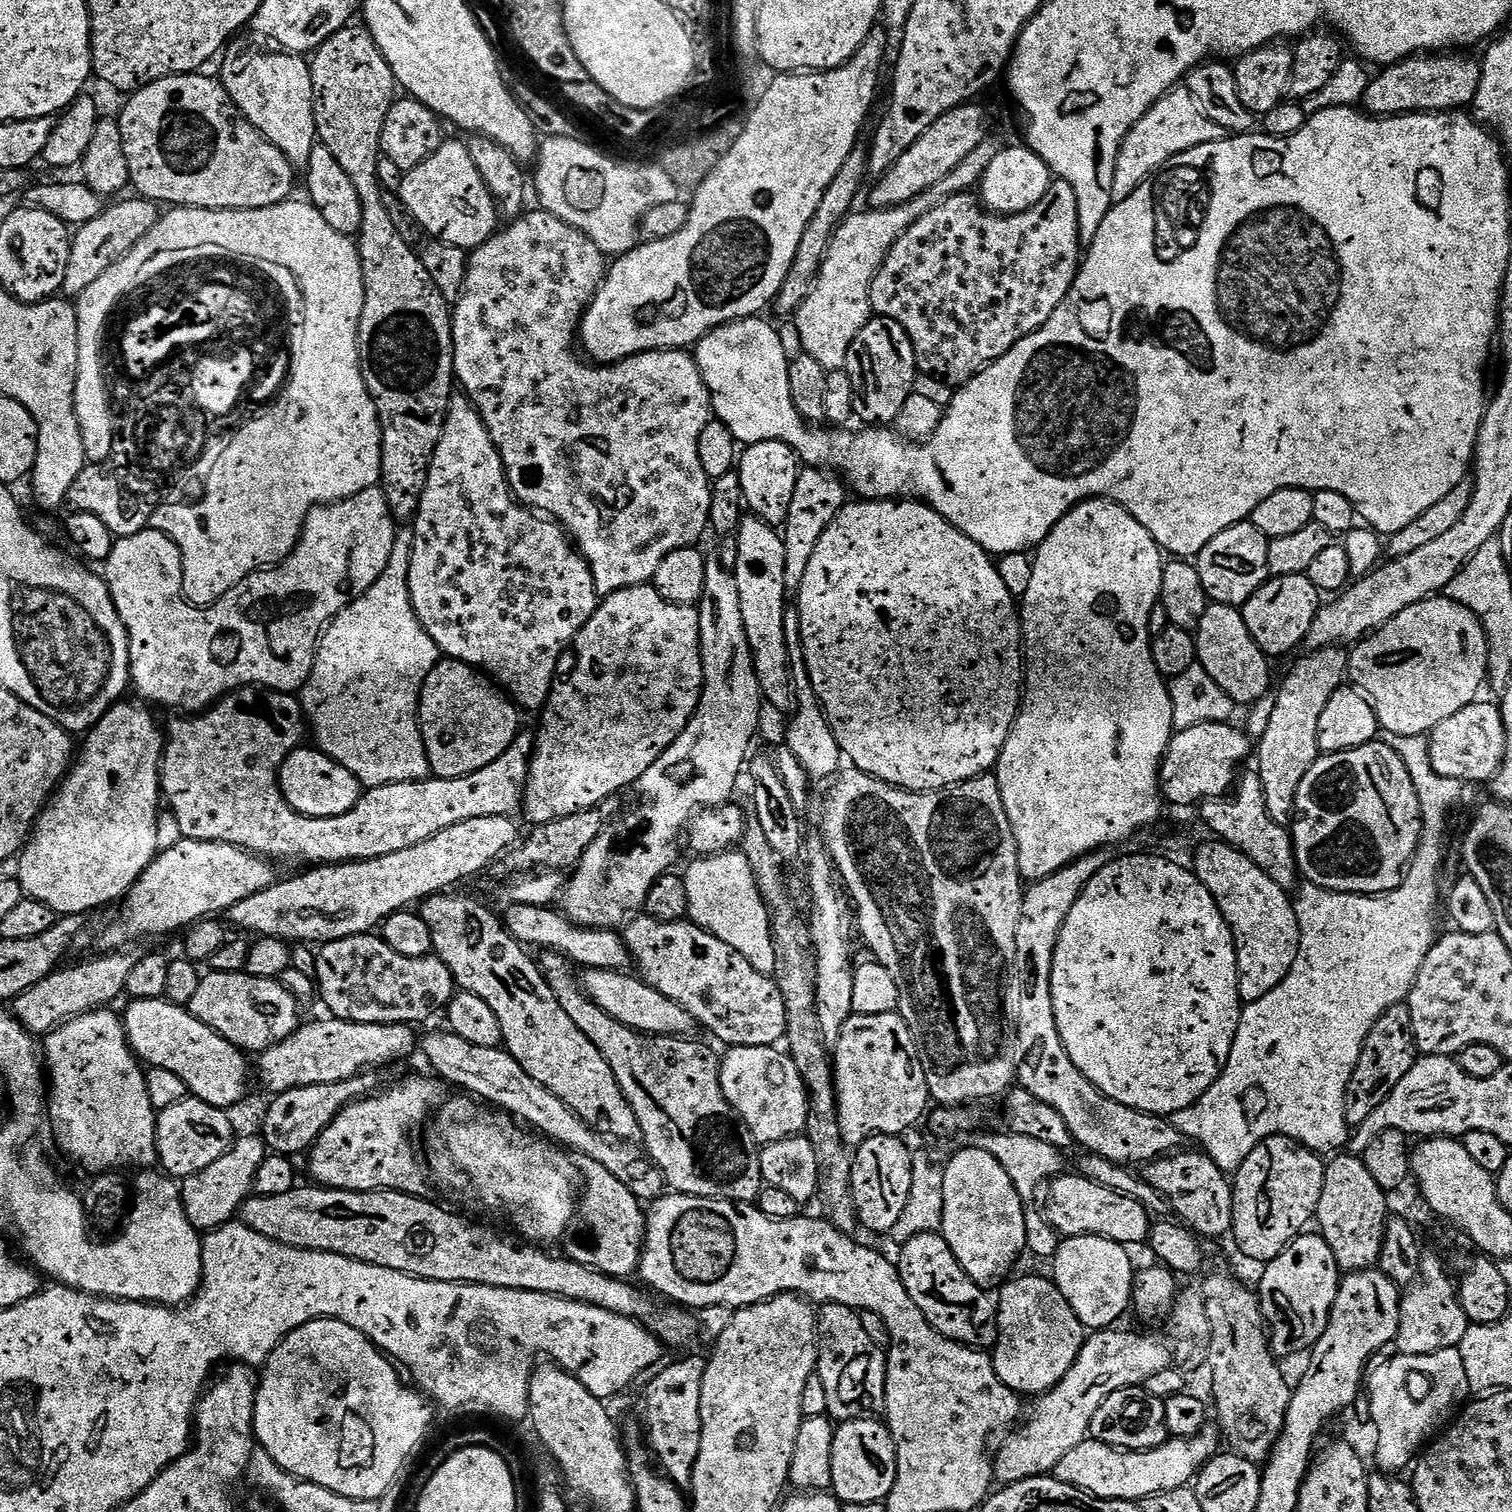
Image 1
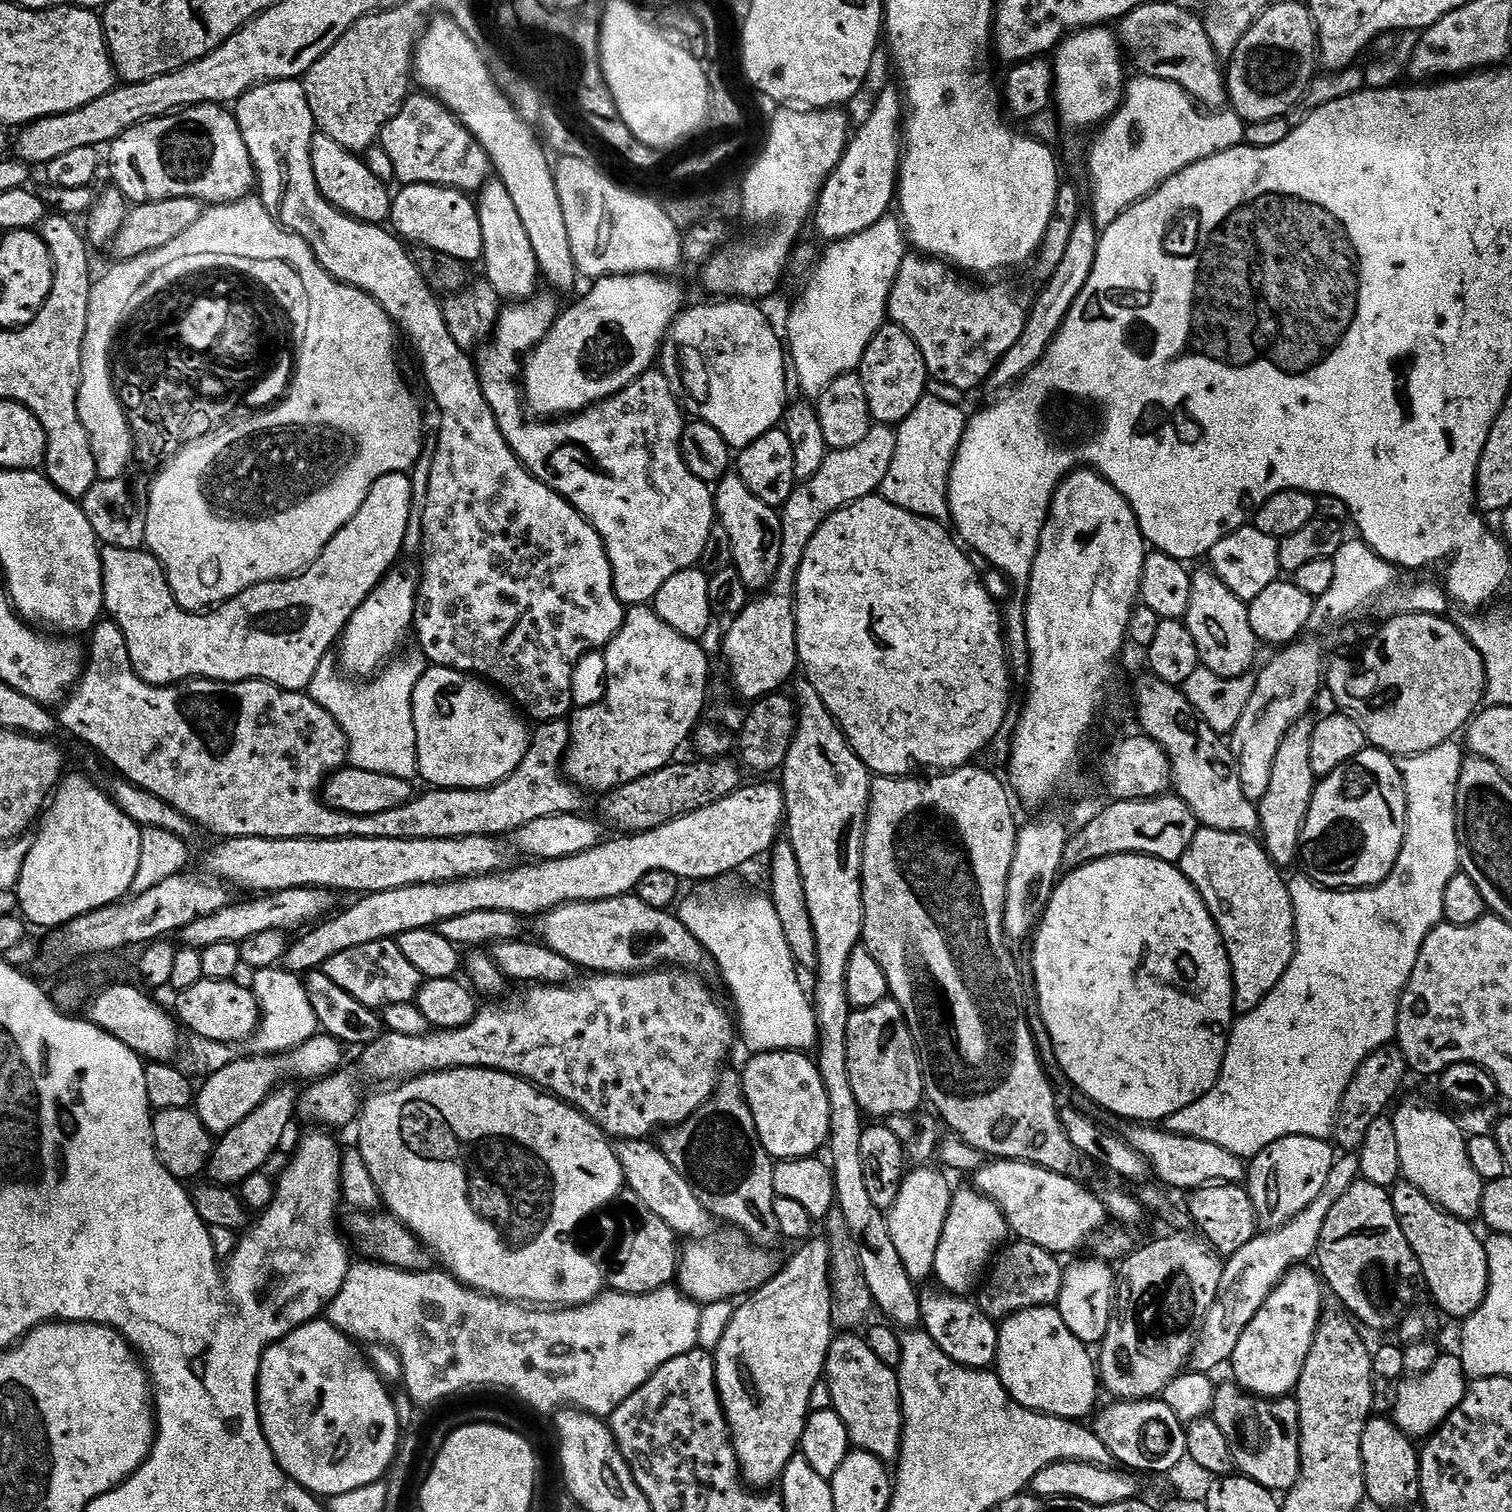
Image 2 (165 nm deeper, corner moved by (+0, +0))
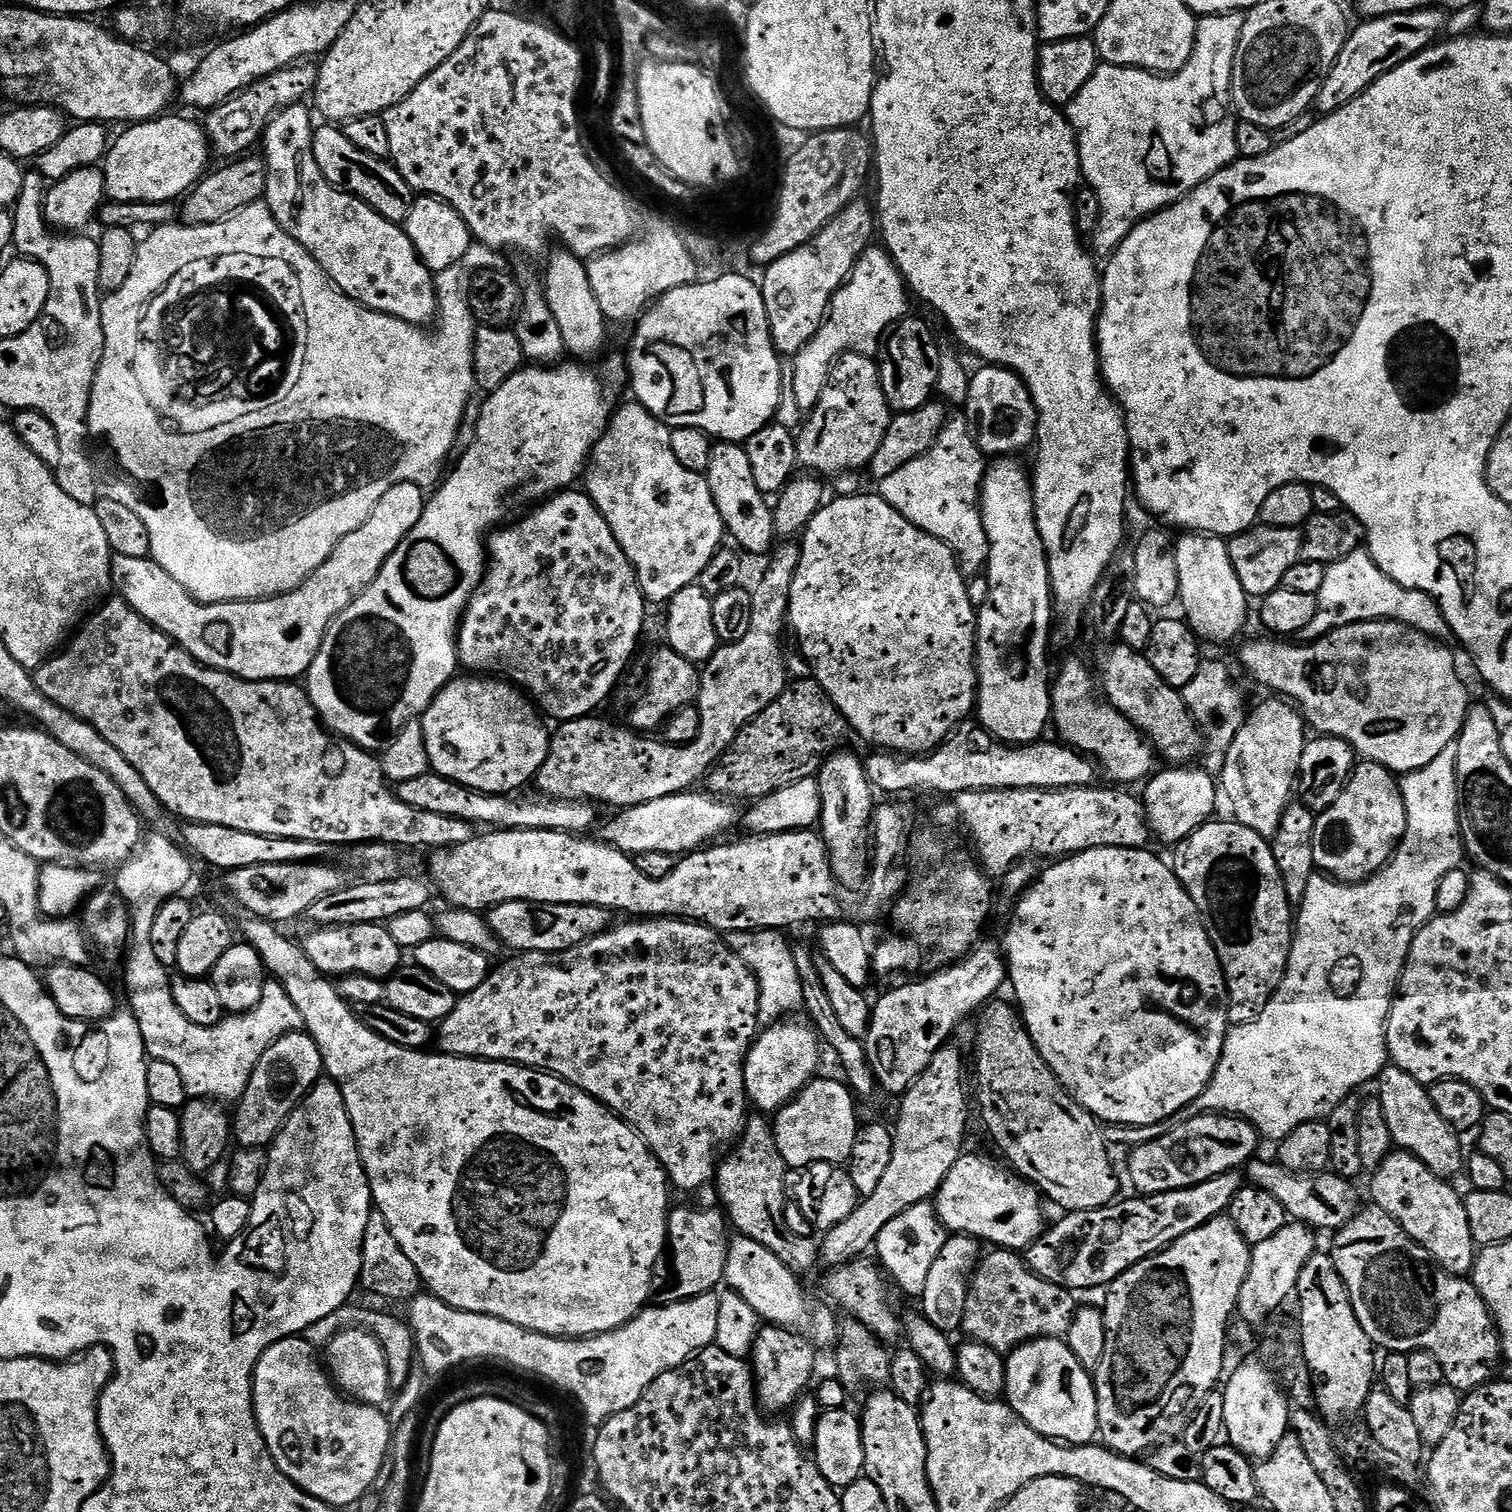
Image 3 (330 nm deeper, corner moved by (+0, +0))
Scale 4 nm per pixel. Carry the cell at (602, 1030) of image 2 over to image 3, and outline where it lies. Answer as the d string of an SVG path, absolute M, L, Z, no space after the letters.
M632 918L627 921L629 924L620 924L613 927L611 930L598 934L594 938L590 938L586 942L582 942L578 946L574 946L565 952L521 952L513 955L513 960L505 962L501 968L493 967L489 971L488 977L482 982L482 986L478 986L478 990L473 992L463 993L457 999L454 1010L449 1016L439 1021L438 1024L438 1044L440 1040L439 1051L445 1056L465 1056L471 1060L501 1060L503 1064L518 1064L525 1068L535 1068L542 1072L551 1072L553 1076L562 1078L566 1082L570 1082L578 1090L582 1090L586 1094L590 1094L599 1104L604 1105L614 1115L625 1120L632 1129L634 1129L640 1137L648 1143L648 1149L653 1152L658 1158L658 1162L667 1172L668 1178L673 1189L681 1188L684 1192L692 1192L695 1188L700 1188L704 1183L711 1181L716 1175L718 1167L718 1157L721 1155L720 1147L723 1144L731 1145L733 1142L739 1141L746 1123L746 1117L750 1112L750 1101L748 1099L748 1091L744 1088L744 1061L748 1058L748 1050L752 1046L753 1040L758 1035L758 1027L761 1023L760 1019L760 987L754 978L754 974L746 966L746 962L742 962L742 958L738 958L738 954L734 954L734 950L728 945L727 939L721 933L716 932L713 928L707 928L705 924L698 924L690 920L677 920L675 918Z

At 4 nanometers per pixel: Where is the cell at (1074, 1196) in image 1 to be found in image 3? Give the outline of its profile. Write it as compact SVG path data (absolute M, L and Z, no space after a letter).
M961 1154L950 1166L950 1174L936 1192L938 1218L949 1233L957 1236L973 1236L1000 1250L1027 1250L1046 1230L1041 1193L1011 1167L995 1164L984 1156L968 1155Z

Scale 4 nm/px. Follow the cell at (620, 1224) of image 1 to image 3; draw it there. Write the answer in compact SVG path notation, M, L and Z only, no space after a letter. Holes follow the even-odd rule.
M676 1208L670 1212L670 1256L676 1271L676 1285L671 1299L693 1300L702 1294L719 1289L728 1268L729 1233L724 1233L726 1216L716 1208ZM717 1208L717 1209L716 1209Z

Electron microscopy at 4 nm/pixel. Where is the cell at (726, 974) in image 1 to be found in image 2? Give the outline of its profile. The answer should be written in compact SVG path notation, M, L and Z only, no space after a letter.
M634 894L609 900L563 904L544 913L539 924L544 935L541 936L543 943L550 950L562 954L562 958L570 958L577 969L589 968L587 971L592 974L627 976L660 970L665 966L700 970L704 960L706 962L703 946L682 923L679 915L646 906L646 902Z

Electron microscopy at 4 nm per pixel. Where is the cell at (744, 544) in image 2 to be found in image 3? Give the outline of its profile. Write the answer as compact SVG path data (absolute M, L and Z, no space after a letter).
M736 442L713 443L706 479L710 486L710 494L714 494L714 506L718 506L722 514L727 535L731 539L733 536L746 551L753 552L756 556L762 555L764 551L767 553L773 547L772 540L777 539L770 500L754 483L750 458L746 458L744 447Z

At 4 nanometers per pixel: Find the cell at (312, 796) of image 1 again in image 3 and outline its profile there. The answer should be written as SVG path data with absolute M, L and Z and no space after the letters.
M429 770L422 774L418 778L410 778L409 781L402 781L397 783L394 788L396 797L402 802L406 802L406 806L414 806L418 810L430 810L434 814L446 814L446 818L458 818L459 820L465 820L467 824L473 826L479 826L479 824L485 824L483 827L488 830L503 830L505 828L513 828L514 830L554 830L555 832L571 832L573 834L588 834L592 827L595 829L596 824L596 812L598 812L597 805L589 804L586 800L549 800L547 798L535 798L536 800L515 800L517 797L512 794L497 794L495 792L475 792L473 788L467 788L462 786L458 782L454 782L450 778L440 776L438 773Z

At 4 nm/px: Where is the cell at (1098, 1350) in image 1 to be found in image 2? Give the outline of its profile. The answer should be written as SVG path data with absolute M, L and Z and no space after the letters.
M1341 1155L1330 1170L1330 1178L1322 1194L1318 1194L1318 1198L1314 1198L1314 1202L1310 1202L1310 1206L1306 1206L1306 1210L1298 1214L1298 1218L1281 1228L1261 1231L1250 1242L1246 1242L1242 1250L1227 1257L1224 1266L1226 1287L1210 1310L1208 1320L1204 1323L1204 1333L1201 1334L1196 1353L1190 1361L1195 1371L1212 1374L1219 1364L1227 1365L1231 1361L1246 1326L1254 1322L1254 1316L1258 1314L1258 1310L1262 1310L1262 1306L1270 1298L1273 1290L1280 1285L1284 1276L1293 1268L1308 1262L1311 1256L1313 1259L1317 1255L1322 1228L1326 1218L1330 1218L1330 1210L1338 1202L1338 1198L1342 1198L1342 1194L1346 1194L1346 1190L1350 1190L1350 1186L1359 1179L1359 1155Z

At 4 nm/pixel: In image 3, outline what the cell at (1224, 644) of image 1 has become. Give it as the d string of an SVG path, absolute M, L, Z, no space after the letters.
M1184 534L1181 537L1181 540L1175 541L1178 586L1180 587L1178 604L1179 607L1184 607L1183 615L1186 617L1186 623L1201 641L1209 640L1212 644L1228 644L1243 630L1244 623L1248 620L1248 604L1250 604L1250 597L1242 590L1242 582L1238 582L1238 574L1234 574L1228 545L1218 536Z

